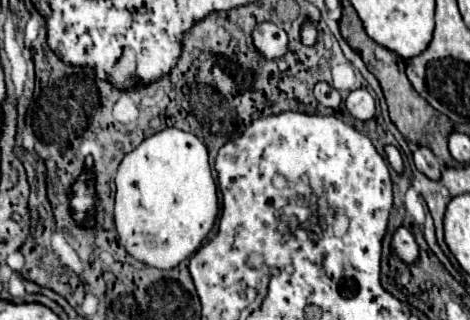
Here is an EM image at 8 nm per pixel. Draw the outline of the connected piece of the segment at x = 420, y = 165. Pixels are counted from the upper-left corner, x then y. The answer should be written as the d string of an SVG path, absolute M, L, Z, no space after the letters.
M419 148L413 154L413 158L415 158L417 170L423 172L427 178L431 178L431 180L441 178L441 164L439 164L439 160L435 158L435 154L429 148Z

